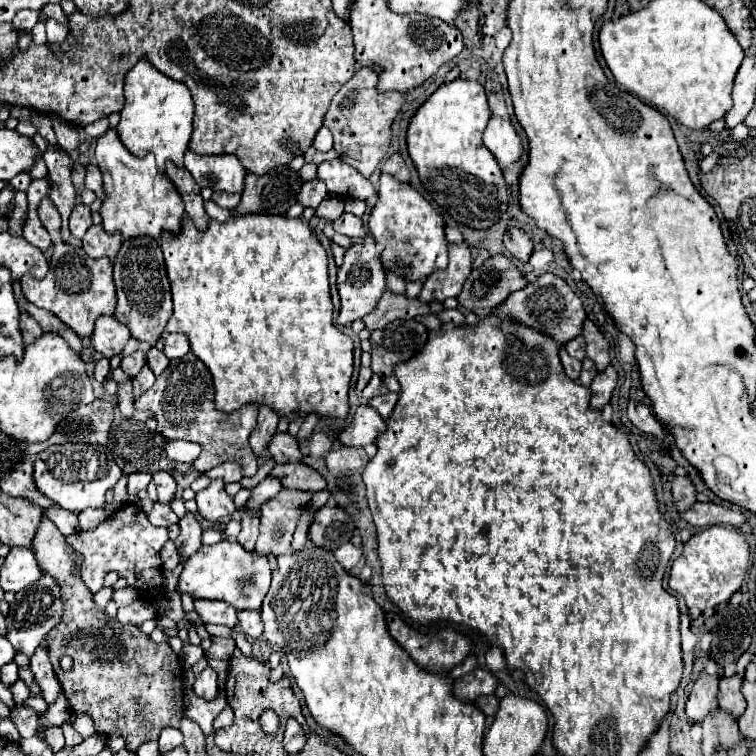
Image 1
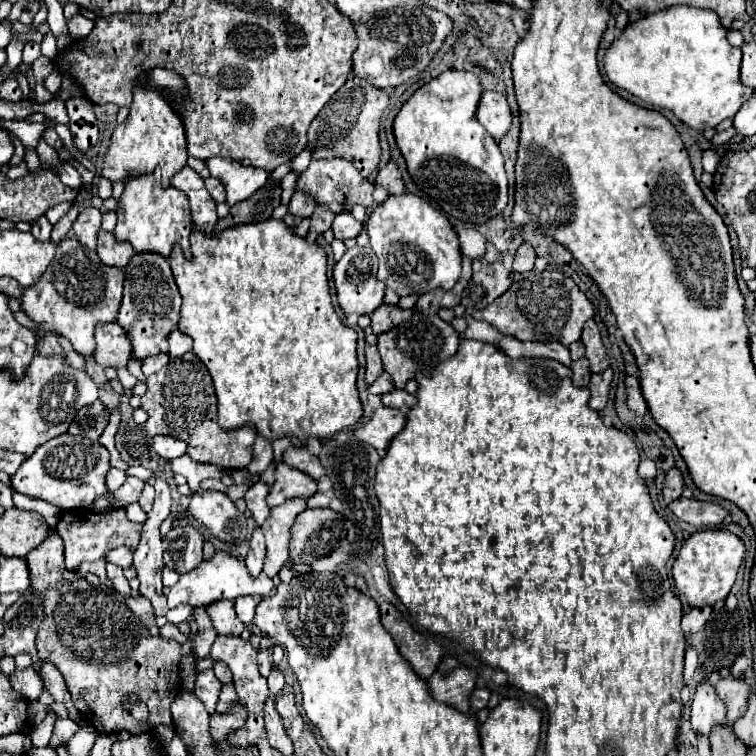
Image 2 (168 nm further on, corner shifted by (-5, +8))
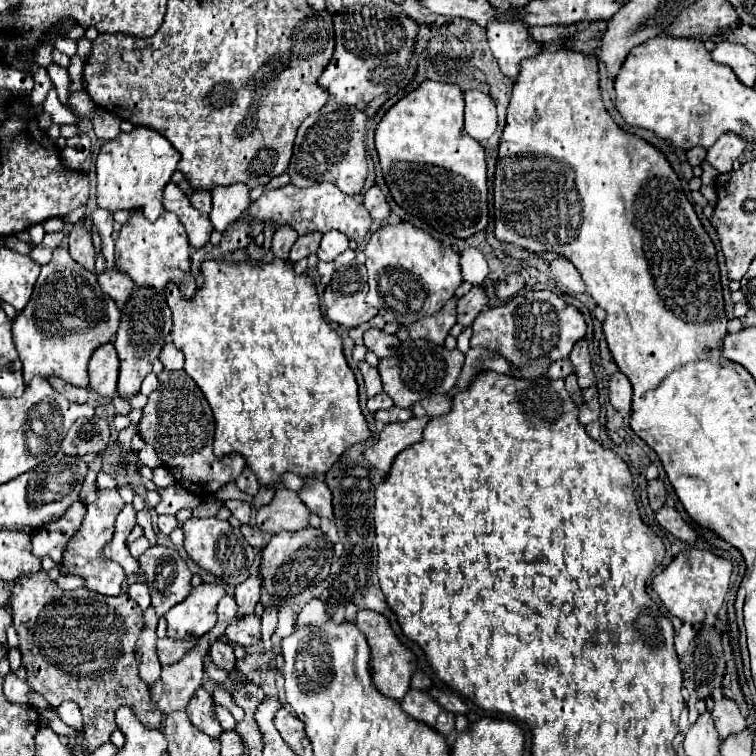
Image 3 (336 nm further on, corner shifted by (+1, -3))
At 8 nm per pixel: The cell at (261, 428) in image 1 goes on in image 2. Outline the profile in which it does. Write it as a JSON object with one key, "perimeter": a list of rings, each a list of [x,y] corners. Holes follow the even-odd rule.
{"perimeter":[[[256,436],[256,442],[254,442],[254,456],[252,456],[252,462],[248,464],[248,472],[250,474],[262,474],[272,462],[272,444],[270,440],[262,438],[262,436]]]}

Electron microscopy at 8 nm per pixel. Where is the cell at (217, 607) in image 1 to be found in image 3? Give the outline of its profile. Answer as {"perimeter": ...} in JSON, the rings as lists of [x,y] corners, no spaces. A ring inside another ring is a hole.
{"perimeter":[[[214,639],[210,643],[210,657],[212,661],[224,669],[224,671],[232,671],[232,667],[236,665],[236,659],[234,659],[234,653],[232,653],[232,645],[226,643],[224,639]]]}

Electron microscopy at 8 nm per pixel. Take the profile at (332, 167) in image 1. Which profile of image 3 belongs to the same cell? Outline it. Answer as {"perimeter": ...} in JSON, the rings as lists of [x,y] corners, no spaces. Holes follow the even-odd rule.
{"perimeter":[[[318,183],[306,189],[296,185],[266,189],[266,193],[258,201],[250,203],[250,215],[254,217],[254,221],[272,219],[276,227],[288,223],[298,231],[298,235],[304,235],[308,231],[328,233],[332,229],[338,229],[350,239],[354,239],[358,245],[366,243],[366,235],[372,229],[372,217],[362,203],[362,195],[344,195],[334,183]]]}

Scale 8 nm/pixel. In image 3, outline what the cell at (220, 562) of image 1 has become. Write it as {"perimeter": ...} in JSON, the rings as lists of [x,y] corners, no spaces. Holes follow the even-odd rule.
{"perimeter":[[[200,583],[188,595],[188,599],[174,605],[164,617],[168,621],[168,635],[182,639],[188,633],[202,637],[216,625],[216,605],[226,595],[226,589],[218,583]]]}

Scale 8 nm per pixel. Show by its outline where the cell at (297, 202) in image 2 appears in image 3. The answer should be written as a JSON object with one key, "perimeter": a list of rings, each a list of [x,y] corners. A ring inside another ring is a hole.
{"perimeter":[[[280,227],[276,233],[274,233],[274,239],[272,239],[272,251],[274,251],[274,257],[280,257],[280,259],[286,259],[288,257],[288,251],[292,247],[292,243],[298,239],[298,233],[296,229],[292,227]]]}

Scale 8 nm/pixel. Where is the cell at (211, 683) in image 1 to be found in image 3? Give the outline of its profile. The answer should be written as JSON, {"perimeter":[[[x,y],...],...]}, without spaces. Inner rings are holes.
{"perimeter":[[[200,687],[194,693],[194,697],[190,699],[186,713],[188,713],[192,725],[196,725],[200,731],[204,731],[210,737],[218,737],[222,733],[222,727],[220,727],[220,723],[216,723],[216,719],[212,715],[212,707],[214,707],[212,695],[204,687]]]}

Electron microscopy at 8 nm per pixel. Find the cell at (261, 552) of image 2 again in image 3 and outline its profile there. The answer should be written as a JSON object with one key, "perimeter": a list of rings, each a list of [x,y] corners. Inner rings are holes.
{"perimeter":[[[258,573],[256,575],[250,575],[244,583],[236,585],[234,599],[240,605],[238,617],[244,617],[244,615],[248,615],[248,613],[254,611],[256,603],[260,601],[260,585],[262,585],[262,579],[260,579]]]}

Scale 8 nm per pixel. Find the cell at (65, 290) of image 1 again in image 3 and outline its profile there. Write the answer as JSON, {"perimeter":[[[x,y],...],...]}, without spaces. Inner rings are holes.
{"perimeter":[[[58,247],[52,261],[42,265],[32,299],[12,323],[14,343],[24,365],[24,381],[28,383],[34,375],[58,375],[72,385],[88,387],[88,359],[96,347],[114,337],[120,317],[116,301],[100,289],[96,273],[80,267],[68,249]]]}

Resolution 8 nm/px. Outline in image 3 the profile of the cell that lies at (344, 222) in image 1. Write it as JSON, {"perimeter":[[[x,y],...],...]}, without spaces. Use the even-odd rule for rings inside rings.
{"perimeter":[[[328,231],[328,235],[322,237],[320,249],[318,249],[318,257],[322,261],[334,261],[340,253],[344,253],[348,249],[348,243],[350,243],[350,239],[344,233]]]}

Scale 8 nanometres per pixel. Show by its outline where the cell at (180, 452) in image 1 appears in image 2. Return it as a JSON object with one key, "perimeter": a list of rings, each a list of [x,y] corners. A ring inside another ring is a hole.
{"perimeter":[[[154,436],[152,448],[164,460],[174,460],[178,456],[184,456],[184,452],[186,452],[186,444],[182,440],[172,438],[172,436]]]}

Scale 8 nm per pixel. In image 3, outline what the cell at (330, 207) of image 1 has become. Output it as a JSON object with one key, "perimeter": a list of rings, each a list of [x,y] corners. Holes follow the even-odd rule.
{"perimeter":[[[310,231],[308,235],[300,235],[296,239],[296,243],[292,245],[288,259],[292,263],[296,263],[296,261],[308,257],[310,253],[316,253],[318,251],[318,245],[320,245],[320,239],[322,239],[322,233],[318,233],[318,231]]]}

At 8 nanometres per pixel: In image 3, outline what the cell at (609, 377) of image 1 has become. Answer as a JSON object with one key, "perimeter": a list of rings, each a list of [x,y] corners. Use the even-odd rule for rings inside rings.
{"perimeter":[[[588,387],[582,391],[582,397],[584,397],[584,403],[580,407],[580,423],[582,425],[588,425],[592,421],[598,419],[598,413],[600,413],[600,403],[598,403],[598,391],[596,387]]]}

